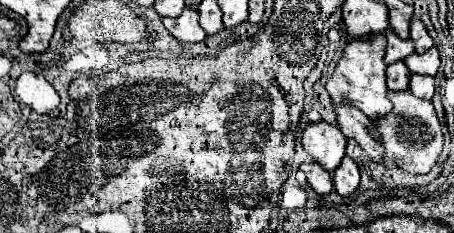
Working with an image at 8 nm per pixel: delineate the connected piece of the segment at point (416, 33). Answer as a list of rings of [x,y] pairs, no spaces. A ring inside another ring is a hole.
[[[414,19],[412,25],[410,25],[410,39],[414,41],[416,45],[416,53],[426,53],[434,43],[432,43],[432,37],[428,35],[424,23],[420,19]]]

